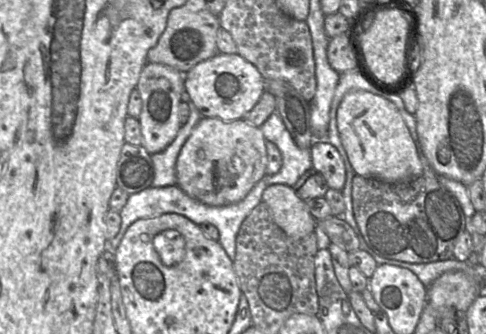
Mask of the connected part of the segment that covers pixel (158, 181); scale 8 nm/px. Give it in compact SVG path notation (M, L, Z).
M185 90L182 93L182 101L189 105L189 118L184 125L181 125L175 139L163 151L151 154L154 167L152 187L177 185L176 162L178 155L194 127L203 118Z

